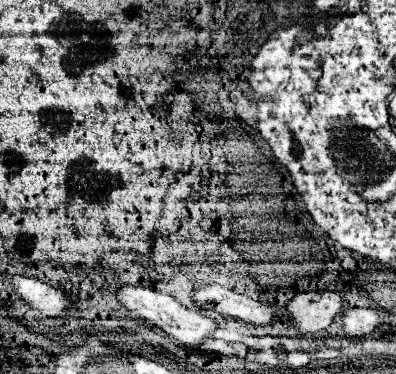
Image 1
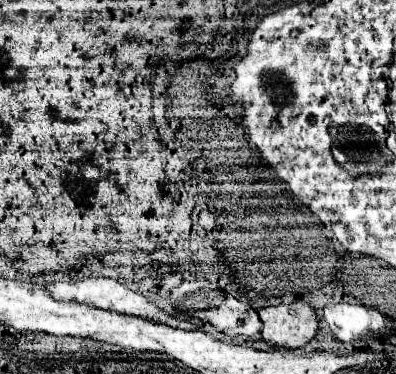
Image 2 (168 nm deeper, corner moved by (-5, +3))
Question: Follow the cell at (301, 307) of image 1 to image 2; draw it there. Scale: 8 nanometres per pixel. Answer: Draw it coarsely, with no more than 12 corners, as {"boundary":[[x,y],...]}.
{"boundary":[[305,302],[261,308],[261,340],[303,348],[319,328]]}

